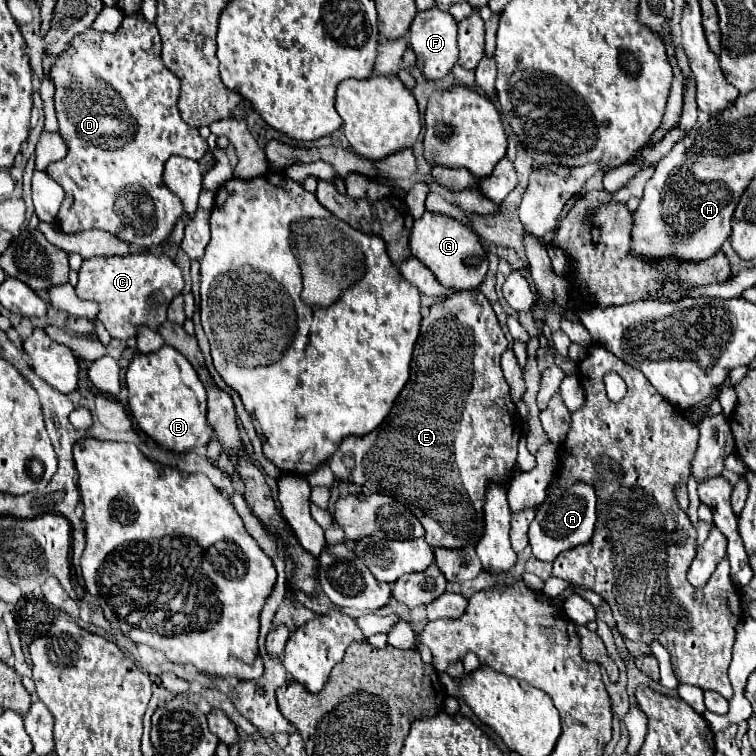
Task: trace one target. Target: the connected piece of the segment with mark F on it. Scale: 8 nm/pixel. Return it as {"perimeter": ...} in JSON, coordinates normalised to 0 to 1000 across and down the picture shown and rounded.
{"perimeter":[[[570,9],[554,15],[541,38],[541,60],[552,73],[552,89],[565,104],[586,104],[604,83],[604,28],[594,15]]]}

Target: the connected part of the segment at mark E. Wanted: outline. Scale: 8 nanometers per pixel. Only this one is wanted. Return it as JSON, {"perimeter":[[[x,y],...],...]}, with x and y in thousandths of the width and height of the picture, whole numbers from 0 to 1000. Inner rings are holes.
{"perimeter":[[[631,382],[628,385],[607,385],[607,388],[599,388],[597,393],[591,393],[589,398],[583,398],[578,403],[570,403],[567,414],[557,425],[557,440],[554,440],[554,448],[552,448],[552,456],[549,456],[549,467],[546,467],[546,478],[544,478],[544,499],[541,499],[538,509],[528,520],[520,541],[509,552],[509,557],[491,575],[456,578],[451,583],[446,599],[440,599],[440,604],[433,610],[438,623],[443,626],[443,634],[456,636],[456,639],[472,639],[472,642],[478,642],[480,652],[512,652],[515,657],[520,657],[530,668],[541,671],[544,679],[560,694],[562,713],[570,724],[604,726],[604,724],[615,724],[615,721],[631,721],[631,716],[636,713],[636,705],[639,705],[642,642],[647,636],[655,636],[655,639],[673,639],[676,636],[679,618],[684,612],[684,586],[689,581],[689,554],[684,549],[681,533],[676,530],[673,509],[665,499],[665,491],[660,488],[660,475],[663,475],[663,467],[668,462],[671,462],[671,448],[663,438],[663,430],[660,430],[657,419],[655,419],[655,411],[649,409],[647,398],[642,396],[642,390],[636,385],[631,385]]]}

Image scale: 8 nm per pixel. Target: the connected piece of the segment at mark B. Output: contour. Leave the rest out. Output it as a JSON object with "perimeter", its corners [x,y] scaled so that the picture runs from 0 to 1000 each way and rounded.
{"perimeter":[[[216,456],[205,467],[181,467],[171,480],[168,496],[171,541],[187,565],[205,586],[224,597],[250,597],[258,589],[274,589],[282,581],[282,567],[274,562],[271,512],[263,504],[253,480],[226,456]]]}

